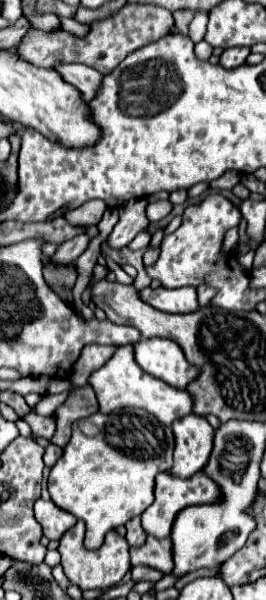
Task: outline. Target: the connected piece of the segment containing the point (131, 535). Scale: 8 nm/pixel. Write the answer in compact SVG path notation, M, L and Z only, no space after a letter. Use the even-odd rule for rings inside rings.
M140 518L128 520L128 522L126 522L126 530L128 530L126 540L128 540L130 546L140 546L140 544L144 544L146 532L144 532L144 528L142 528L142 524L140 524Z

